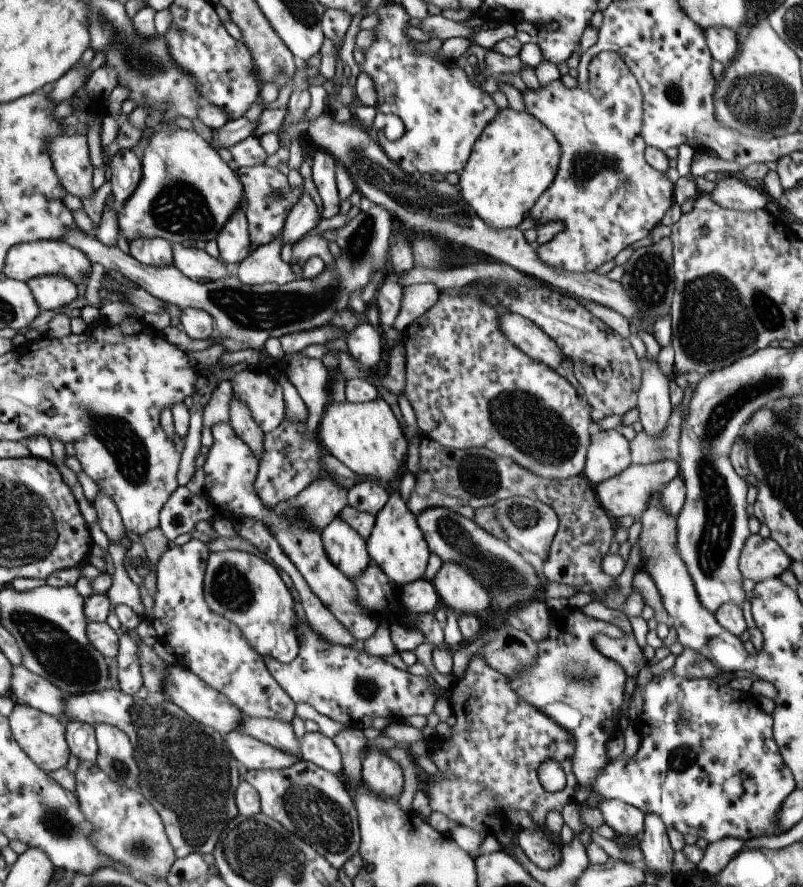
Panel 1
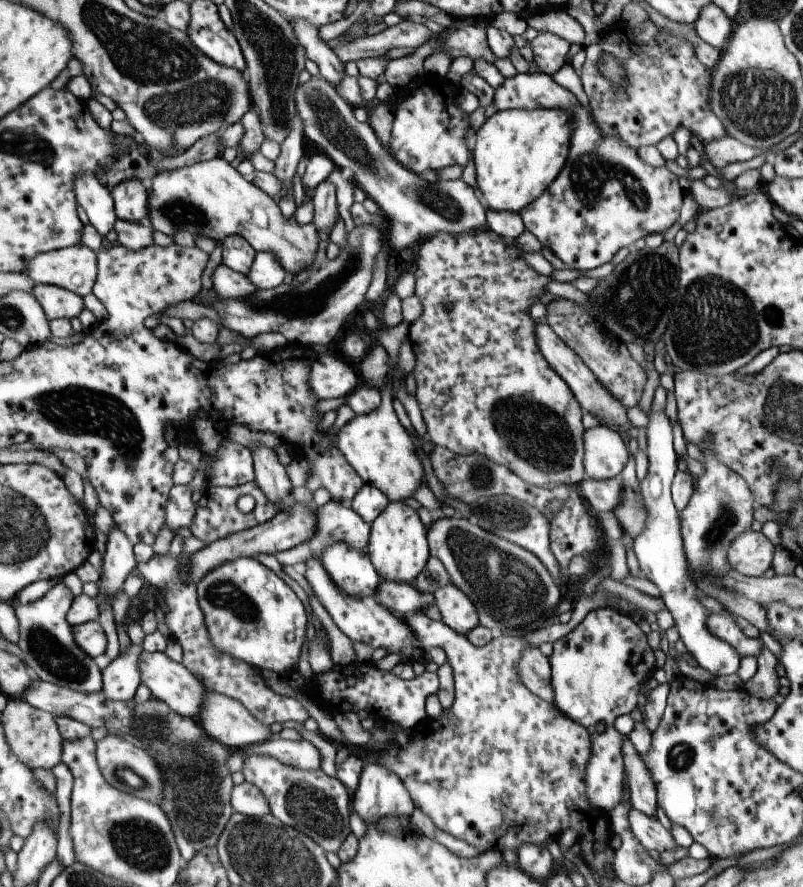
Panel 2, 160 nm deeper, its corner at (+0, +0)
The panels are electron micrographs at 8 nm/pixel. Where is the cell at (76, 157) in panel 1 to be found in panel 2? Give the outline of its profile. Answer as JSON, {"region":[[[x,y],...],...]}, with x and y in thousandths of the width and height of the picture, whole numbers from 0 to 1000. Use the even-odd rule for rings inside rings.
{"region":[[[97,197],[92,202],[95,229],[103,234],[110,250],[130,268],[141,257],[146,244],[137,215],[116,197]]]}

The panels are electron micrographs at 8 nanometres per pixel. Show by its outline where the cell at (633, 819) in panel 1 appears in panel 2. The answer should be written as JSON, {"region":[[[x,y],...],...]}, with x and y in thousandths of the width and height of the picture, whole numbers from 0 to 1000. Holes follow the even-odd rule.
{"region":[[[783,912],[781,924],[788,943],[804,959],[816,958],[823,963],[823,961],[837,961],[842,957],[843,953],[836,939],[818,926],[818,921],[806,920],[793,912]]]}

